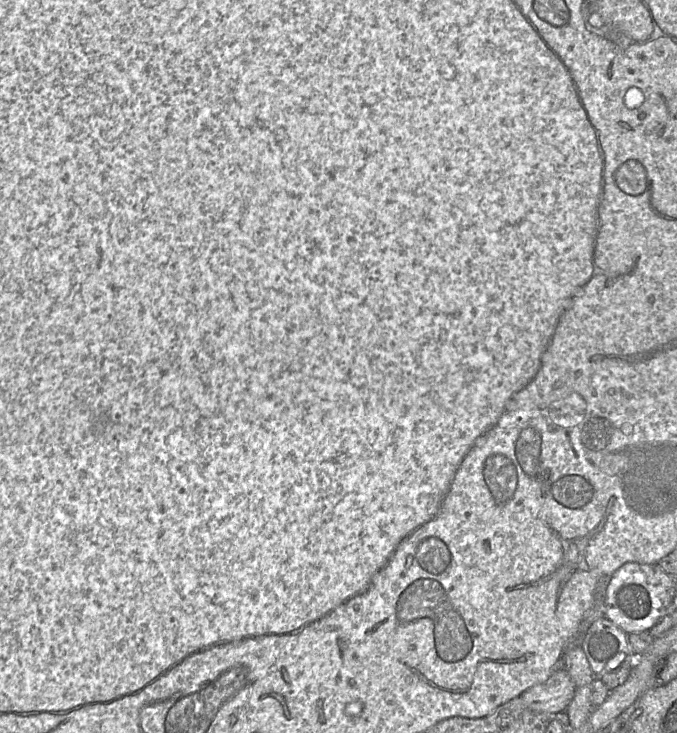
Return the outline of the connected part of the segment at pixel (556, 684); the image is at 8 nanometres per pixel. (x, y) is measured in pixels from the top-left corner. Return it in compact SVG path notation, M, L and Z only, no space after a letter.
M560 668L544 683L523 692L520 698L531 711L553 717L567 709L575 690L576 686L568 672Z

